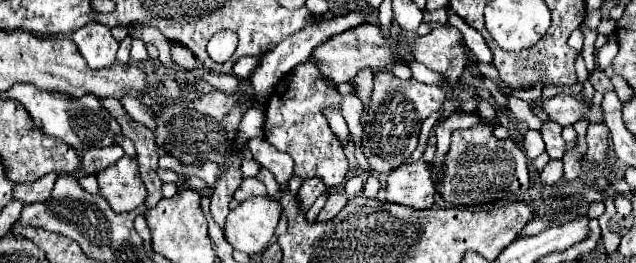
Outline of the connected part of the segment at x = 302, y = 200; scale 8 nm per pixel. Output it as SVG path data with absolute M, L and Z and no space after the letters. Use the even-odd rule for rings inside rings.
M309 178L301 184L299 192L297 192L297 202L299 202L299 210L307 212L311 208L311 204L317 200L317 196L321 196L327 188L321 186L321 178Z

